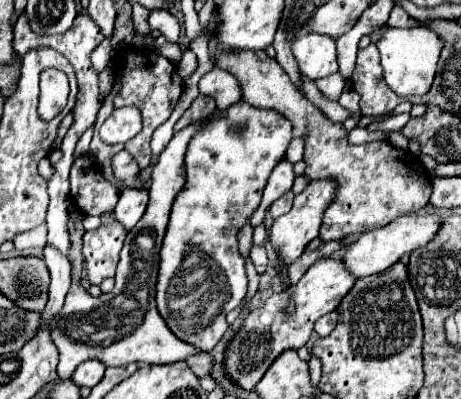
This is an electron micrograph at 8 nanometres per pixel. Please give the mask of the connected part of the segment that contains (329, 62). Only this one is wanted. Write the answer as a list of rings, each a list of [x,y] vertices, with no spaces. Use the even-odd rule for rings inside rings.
[[[308,33],[292,43],[292,55],[298,61],[300,73],[310,79],[320,79],[338,71],[336,63],[336,41],[320,35]]]

